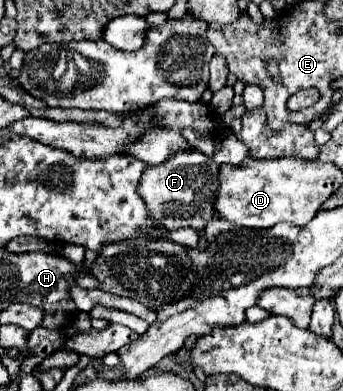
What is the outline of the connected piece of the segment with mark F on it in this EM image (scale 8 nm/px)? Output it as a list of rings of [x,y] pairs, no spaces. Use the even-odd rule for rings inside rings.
[[[195,148],[177,150],[171,158],[167,158],[167,162],[159,166],[149,166],[139,184],[139,196],[147,202],[151,216],[169,230],[191,226],[201,232],[205,222],[215,212],[213,210],[215,190],[217,190],[217,164],[213,162],[213,158],[205,156]]]

